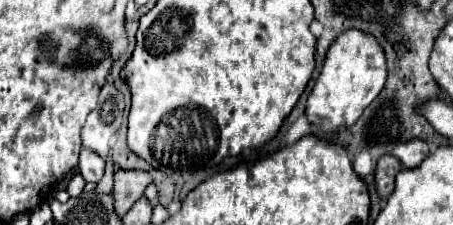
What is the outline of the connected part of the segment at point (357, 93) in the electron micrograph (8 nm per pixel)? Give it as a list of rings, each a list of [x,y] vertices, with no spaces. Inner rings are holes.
[[[356,28],[344,30],[328,48],[320,78],[308,96],[308,120],[316,126],[322,126],[324,132],[352,126],[362,116],[364,108],[384,90],[386,76],[386,54],[378,40]]]

